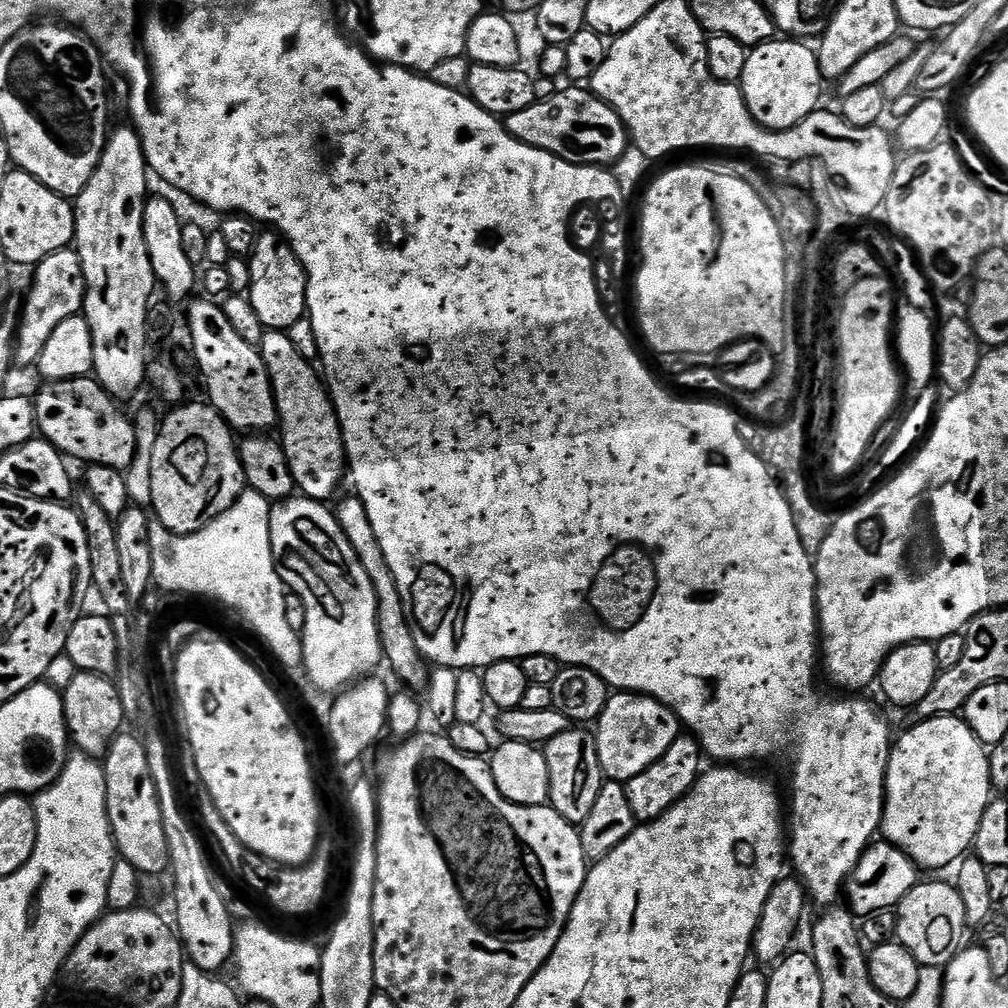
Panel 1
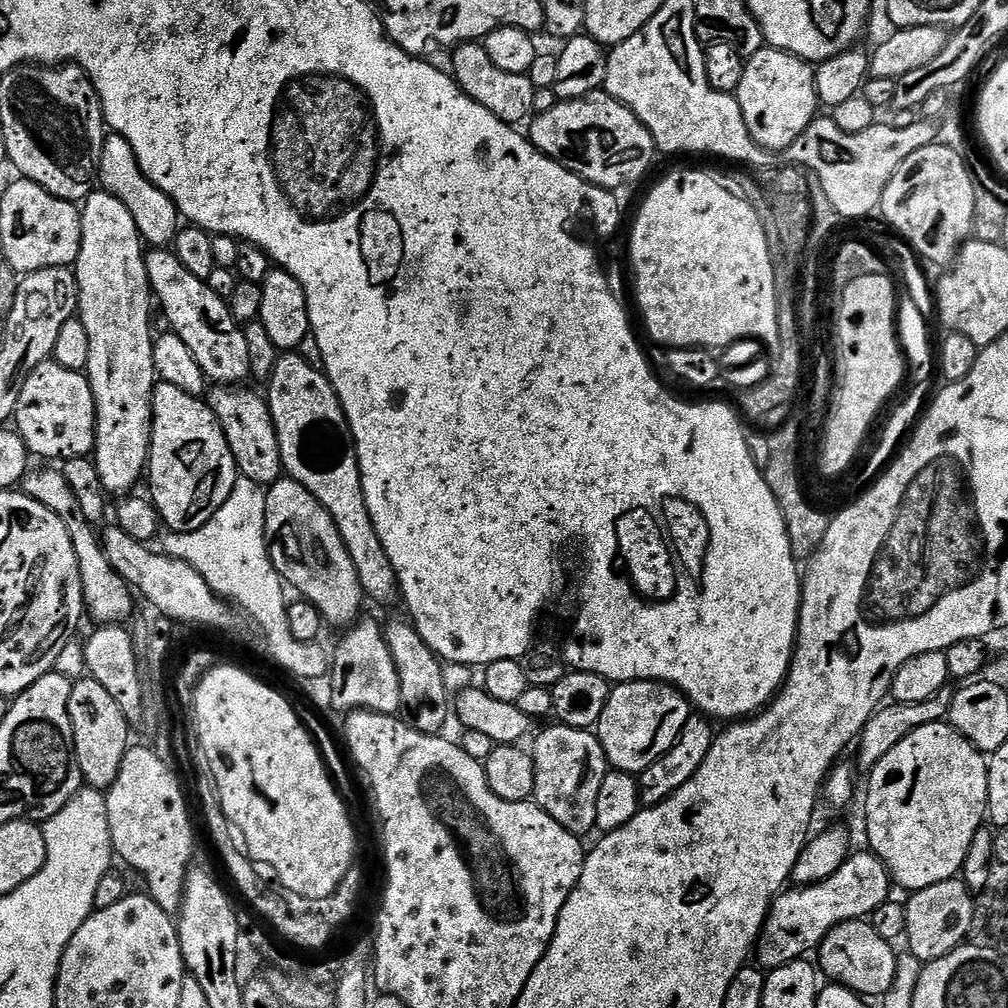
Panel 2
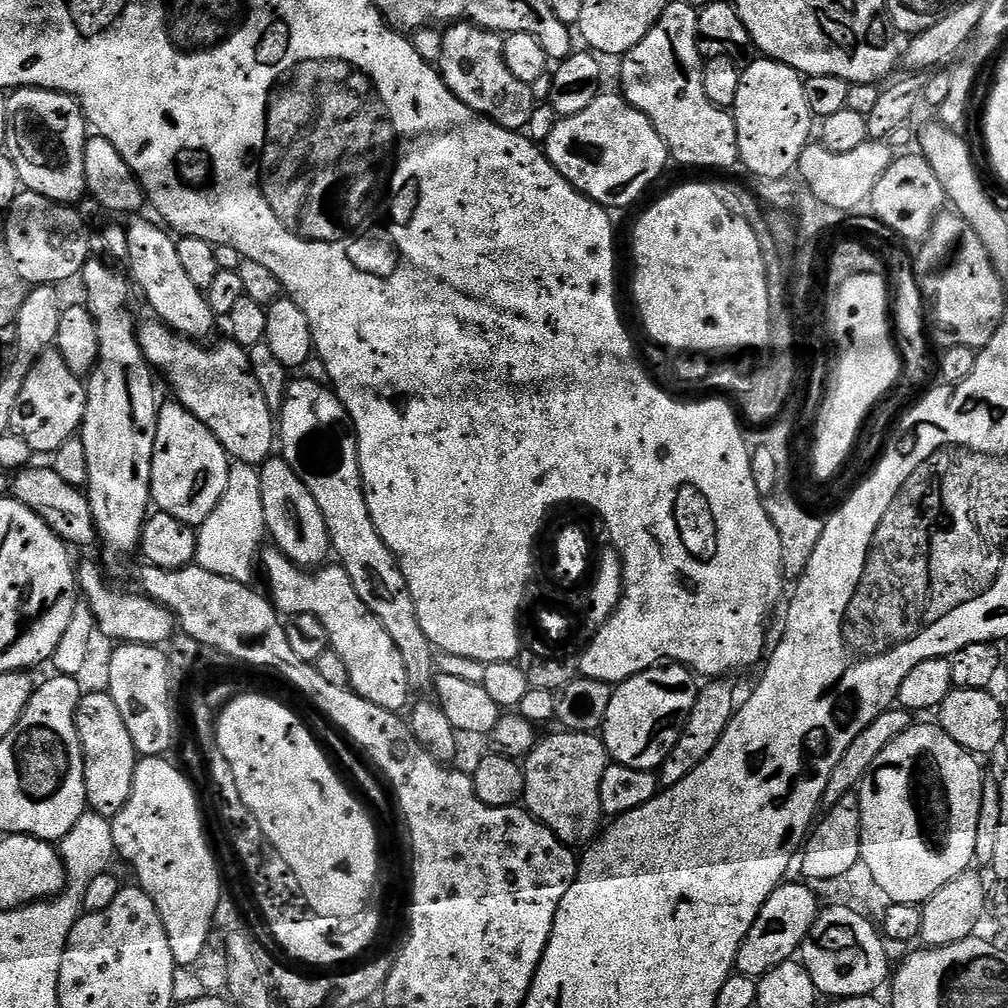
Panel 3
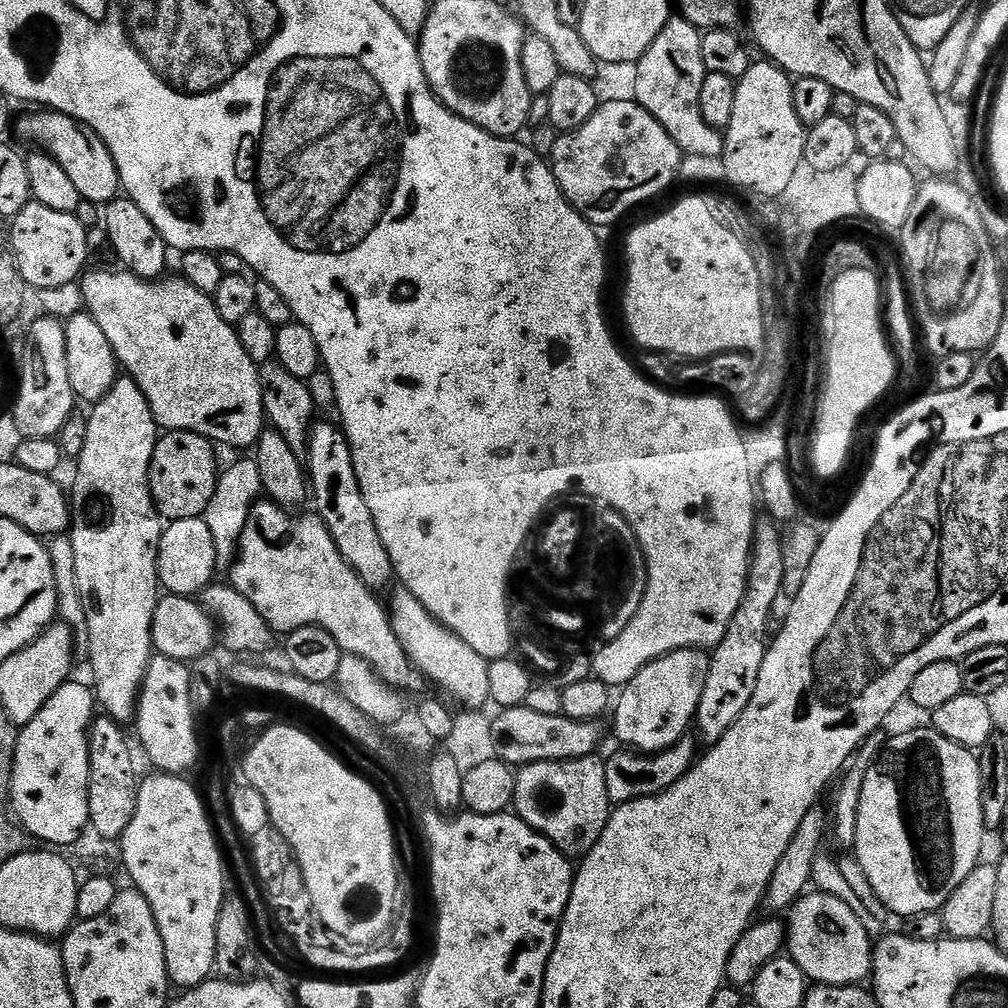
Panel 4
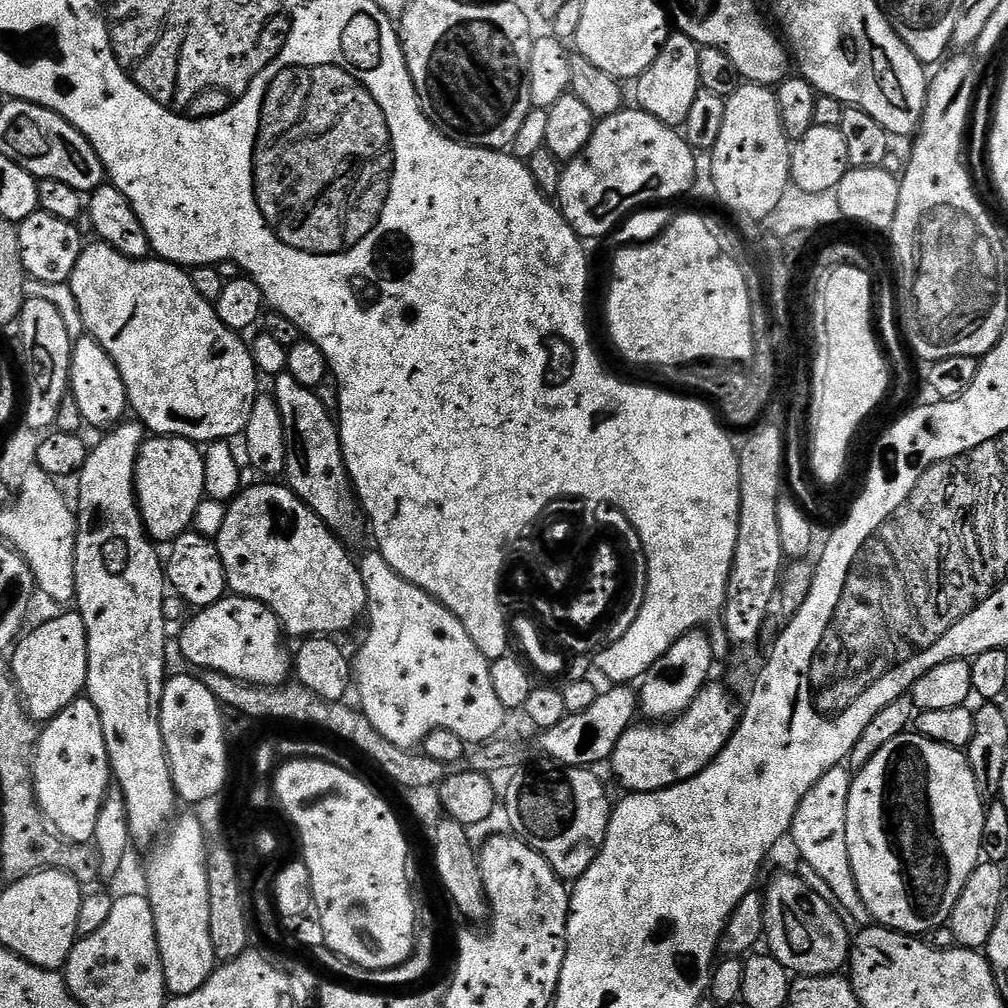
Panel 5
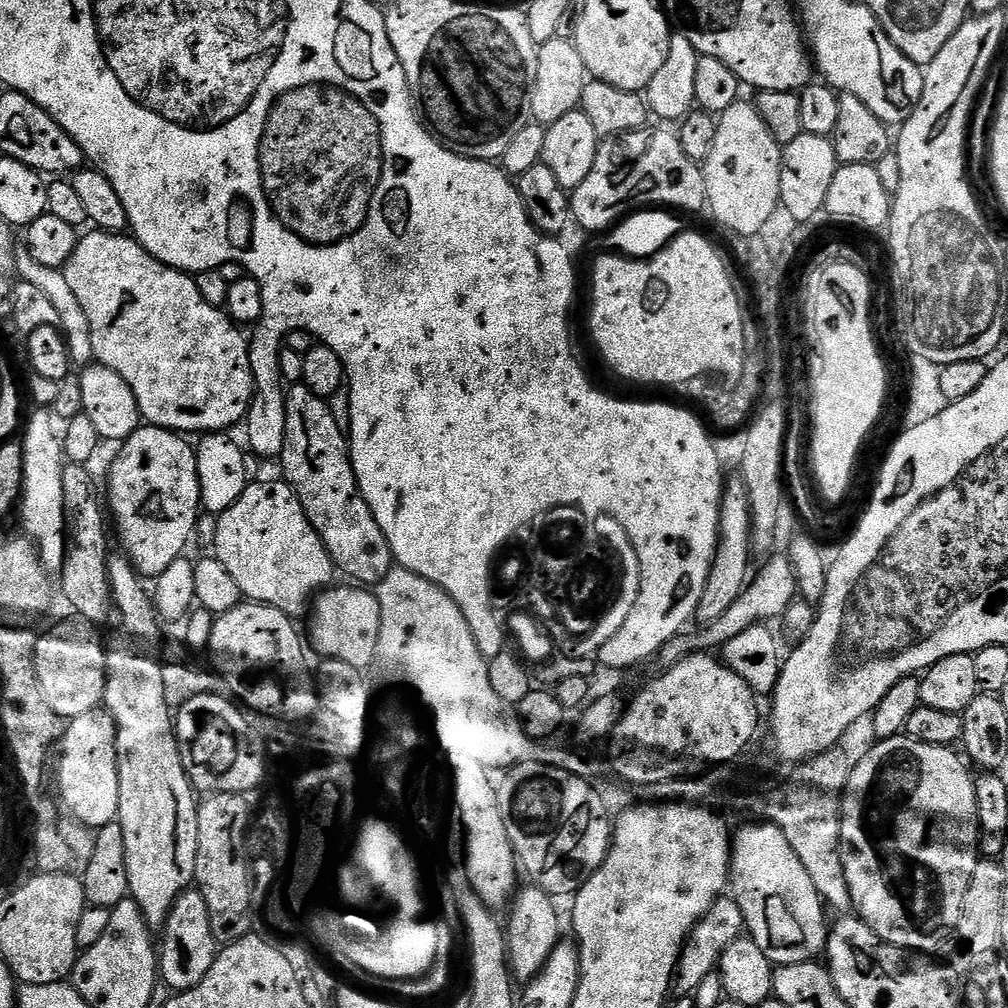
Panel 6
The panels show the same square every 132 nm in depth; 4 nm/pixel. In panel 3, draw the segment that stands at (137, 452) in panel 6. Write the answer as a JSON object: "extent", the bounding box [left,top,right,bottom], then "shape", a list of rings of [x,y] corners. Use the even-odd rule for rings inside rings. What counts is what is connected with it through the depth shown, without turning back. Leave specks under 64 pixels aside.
{"extent":[152,402,230,526],"shape":[[[169,402],[161,403],[156,414],[156,441],[154,442],[154,458],[152,459],[152,504],[157,509],[183,524],[199,526],[210,518],[214,506],[222,498],[228,481],[230,457],[228,451],[214,438],[214,434],[205,424],[198,422],[190,410],[186,410],[181,404]]]}

